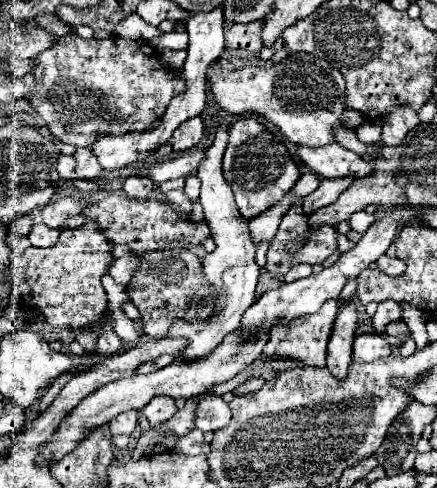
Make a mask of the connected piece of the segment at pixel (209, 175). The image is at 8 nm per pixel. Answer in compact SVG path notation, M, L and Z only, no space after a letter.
M221 127L215 135L213 145L207 149L203 163L197 169L197 177L201 179L199 201L201 201L201 207L205 211L205 223L209 225L211 237L217 243L217 249L203 257L203 275L209 281L211 289L215 291L213 297L217 301L223 301L223 303L219 303L207 319L201 319L201 321L177 319L169 327L167 339L181 337L187 341L185 349L181 349L175 355L175 359L181 359L185 363L195 361L195 359L215 351L215 347L223 341L223 335L229 335L229 331L235 331L241 325L243 311L255 301L255 285L257 285L257 277L259 277L259 265L253 259L255 257L255 245L249 239L247 219L243 219L239 215L235 199L233 199L233 191L221 173L221 159L223 159L223 151L227 147L227 137L229 137L227 129Z

